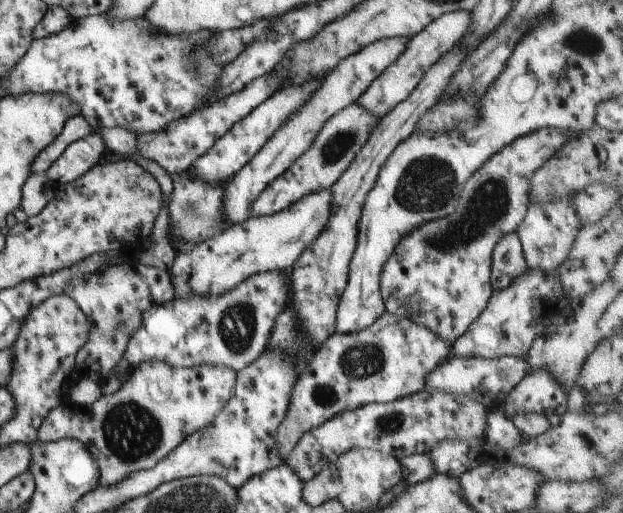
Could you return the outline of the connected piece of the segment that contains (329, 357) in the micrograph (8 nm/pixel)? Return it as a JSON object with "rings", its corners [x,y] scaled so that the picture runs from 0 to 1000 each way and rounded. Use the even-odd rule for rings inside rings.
{"rings":[[[615,606],[596,635],[586,637],[575,649],[535,649],[506,682],[494,717],[477,733],[457,811],[443,838],[443,869],[449,891],[464,889],[478,854],[493,840],[506,836],[510,827],[526,821],[539,807],[562,801],[592,786],[620,786],[671,766],[681,756],[682,735],[697,723],[719,698],[724,667],[705,659],[685,637],[666,632],[653,618],[636,618],[626,608]]]}

